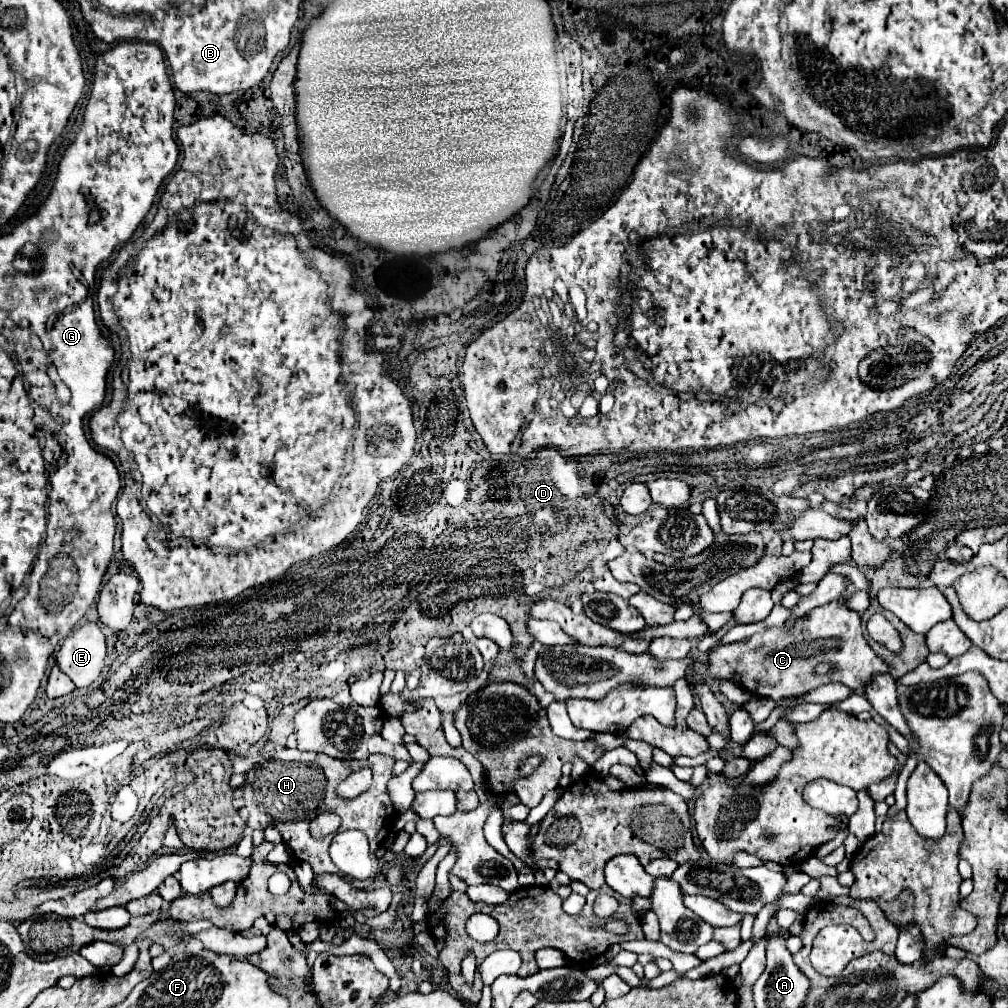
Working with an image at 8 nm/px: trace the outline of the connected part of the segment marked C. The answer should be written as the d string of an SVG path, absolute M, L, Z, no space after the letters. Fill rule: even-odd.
M849 584L849 590L845 594L821 608L815 608L807 620L797 622L793 628L779 626L763 630L755 636L751 636L745 642L733 642L719 646L709 656L709 674L711 678L737 678L753 696L771 698L775 702L787 700L787 698L799 698L803 694L809 694L811 690L829 684L839 682L849 686L851 690L861 692L869 682L871 676L889 672L889 664L879 658L867 640L863 638L861 626L859 626L859 612L847 608L847 598L855 594L855 586ZM819 662L831 662L835 666L833 674L817 676L815 666Z

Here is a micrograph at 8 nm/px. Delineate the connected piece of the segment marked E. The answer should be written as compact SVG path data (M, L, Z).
M85 622L61 642L55 660L61 672L73 680L75 688L83 690L99 678L105 654L105 636L99 624Z

